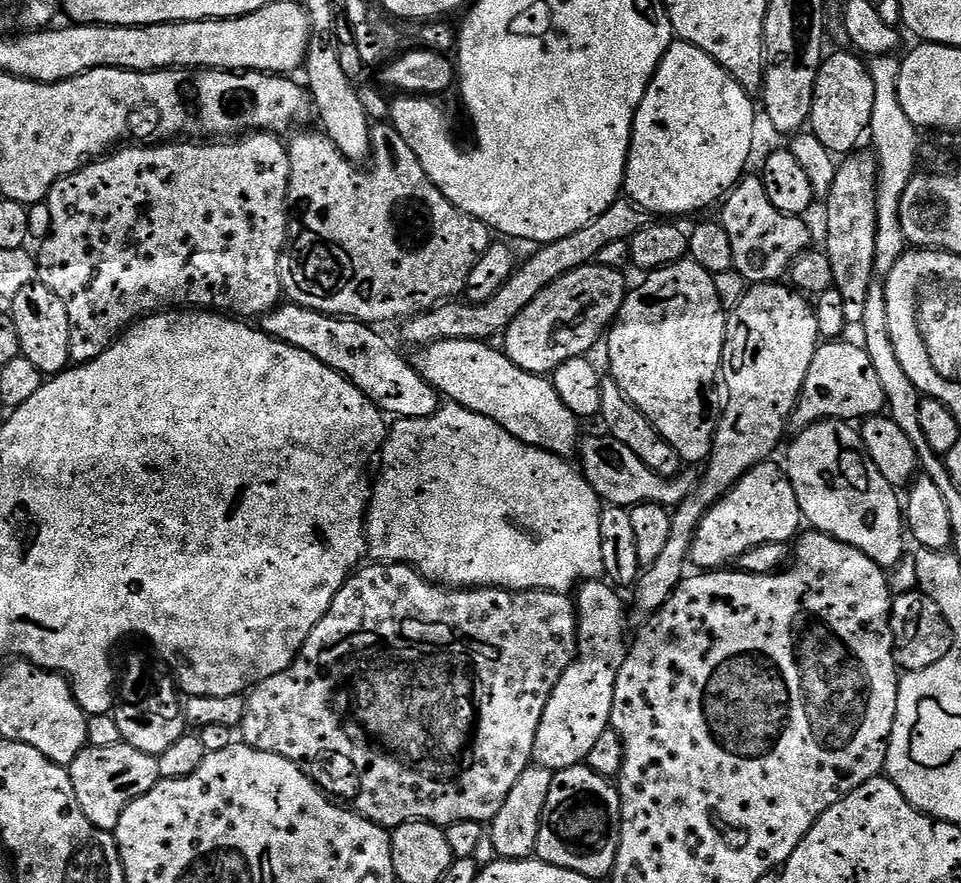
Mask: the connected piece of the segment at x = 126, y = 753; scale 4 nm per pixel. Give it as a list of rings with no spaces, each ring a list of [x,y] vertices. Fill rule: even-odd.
[[[123,742],[118,746],[109,746],[107,750],[84,748],[78,758],[74,758],[70,775],[82,814],[86,814],[86,818],[90,818],[90,822],[103,832],[111,833],[116,831],[122,810],[126,810],[134,798],[142,798],[142,794],[149,792],[161,779],[157,757]]]

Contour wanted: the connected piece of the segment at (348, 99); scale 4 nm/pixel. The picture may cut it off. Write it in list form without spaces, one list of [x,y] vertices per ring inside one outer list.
[[[313,39],[308,45],[308,80],[306,87],[311,95],[315,115],[320,115],[324,123],[323,131],[334,142],[334,146],[347,160],[353,162],[367,161],[372,155],[373,125],[368,119],[366,110],[362,110],[362,98],[357,85],[348,77],[346,70],[342,70],[342,62],[338,58],[335,39]]]

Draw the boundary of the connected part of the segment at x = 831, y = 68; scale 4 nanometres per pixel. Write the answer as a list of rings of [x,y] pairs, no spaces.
[[[836,51],[840,52],[825,59],[816,79],[810,129],[826,151],[851,154],[861,147],[860,139],[869,135],[872,126],[874,78],[870,78],[867,63],[855,51]]]

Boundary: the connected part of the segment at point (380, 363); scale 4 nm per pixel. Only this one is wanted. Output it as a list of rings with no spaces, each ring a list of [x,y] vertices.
[[[284,302],[262,317],[262,331],[284,344],[306,350],[306,354],[318,358],[318,362],[330,366],[330,370],[340,376],[345,376],[389,417],[402,420],[430,418],[442,406],[439,390],[430,386],[430,382],[426,382],[426,378],[422,378],[422,374],[412,367],[409,357],[404,357],[380,333],[383,331],[371,324],[345,320],[342,316],[327,316],[324,312],[303,308],[300,304]]]

